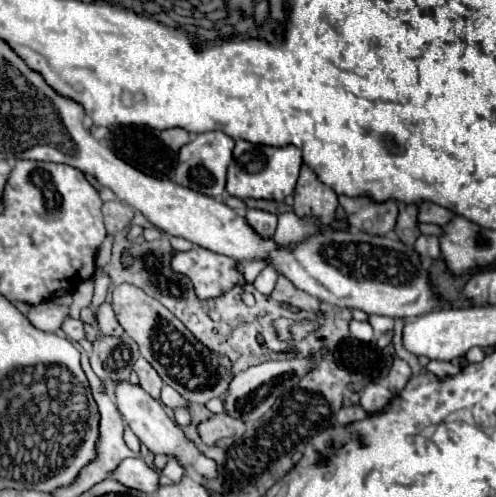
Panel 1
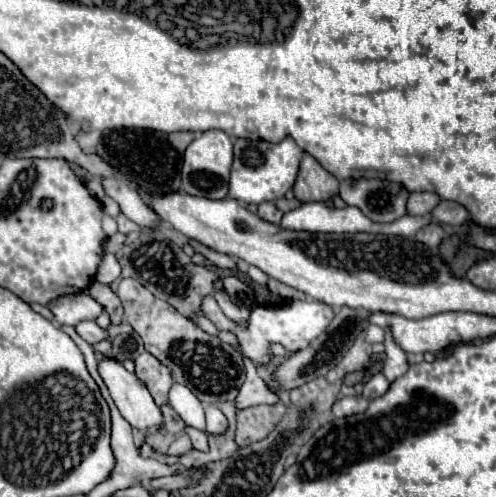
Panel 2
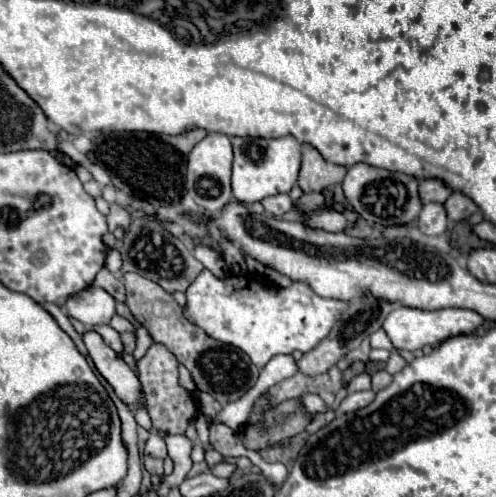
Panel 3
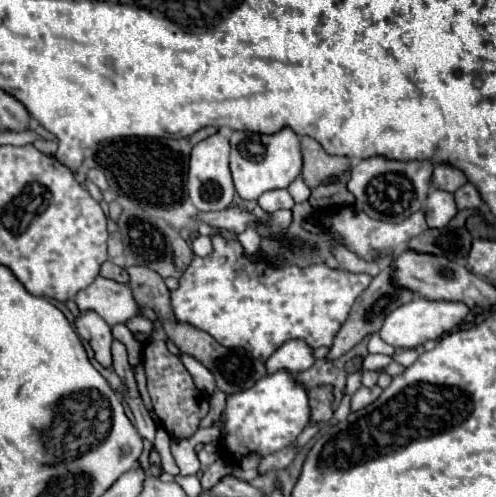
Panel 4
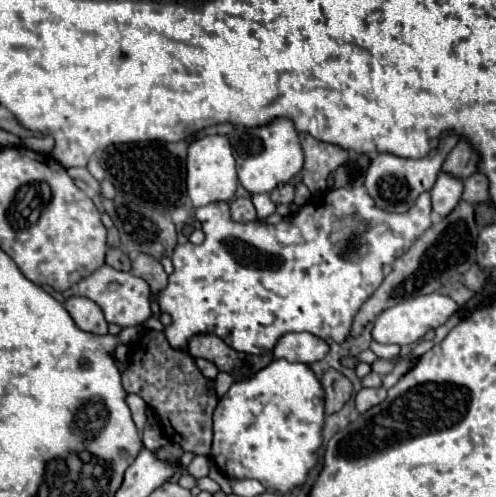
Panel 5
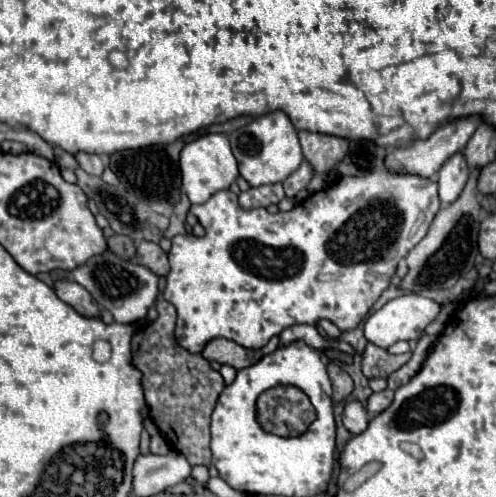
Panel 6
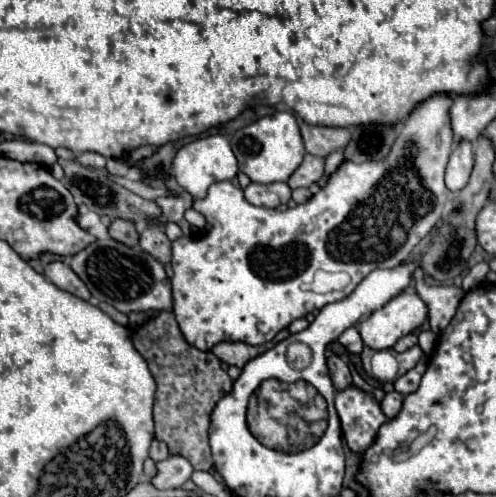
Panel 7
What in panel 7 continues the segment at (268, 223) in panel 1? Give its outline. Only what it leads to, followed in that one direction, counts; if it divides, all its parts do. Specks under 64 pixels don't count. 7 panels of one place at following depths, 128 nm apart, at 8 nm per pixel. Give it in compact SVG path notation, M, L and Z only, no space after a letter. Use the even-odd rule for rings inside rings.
M306 154L304 162L298 166L298 170L288 178L288 186L290 190L300 188L300 186L310 186L312 182L318 182L324 174L324 158Z

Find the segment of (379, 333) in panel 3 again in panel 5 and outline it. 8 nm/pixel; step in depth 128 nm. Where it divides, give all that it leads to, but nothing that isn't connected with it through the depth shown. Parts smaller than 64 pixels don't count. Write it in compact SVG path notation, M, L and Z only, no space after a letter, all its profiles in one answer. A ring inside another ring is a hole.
M376 340L370 342L370 350L372 350L378 358L386 358L386 360L400 354L400 346L396 346L396 344L380 344L380 342L376 342Z

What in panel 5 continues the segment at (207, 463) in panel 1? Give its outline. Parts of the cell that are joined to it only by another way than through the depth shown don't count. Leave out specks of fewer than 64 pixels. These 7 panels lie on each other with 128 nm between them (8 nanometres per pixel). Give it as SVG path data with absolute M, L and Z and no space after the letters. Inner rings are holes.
M74 296L74 298L66 300L64 308L68 310L68 314L72 316L74 324L80 330L92 332L92 334L98 334L98 336L108 334L108 324L104 320L104 314L102 314L102 310L92 300Z

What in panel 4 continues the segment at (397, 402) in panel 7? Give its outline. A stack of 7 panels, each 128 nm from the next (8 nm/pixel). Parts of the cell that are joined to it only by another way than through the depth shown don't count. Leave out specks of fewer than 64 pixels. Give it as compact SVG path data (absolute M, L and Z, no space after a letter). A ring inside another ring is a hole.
M374 386L374 388L360 388L354 396L352 396L352 412L360 410L360 408L366 408L368 404L372 404L378 396L380 396L380 386Z

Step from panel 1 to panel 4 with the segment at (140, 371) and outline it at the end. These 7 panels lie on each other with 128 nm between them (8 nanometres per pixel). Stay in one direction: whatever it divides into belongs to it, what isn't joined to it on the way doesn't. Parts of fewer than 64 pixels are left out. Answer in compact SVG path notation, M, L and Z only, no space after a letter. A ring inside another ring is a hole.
M148 340L144 346L144 366L146 366L146 380L148 380L148 392L152 398L152 406L160 422L164 424L166 432L172 438L188 438L196 432L198 422L208 414L208 396L200 396L196 390L192 376L176 358L174 354L168 352L168 346L164 340Z

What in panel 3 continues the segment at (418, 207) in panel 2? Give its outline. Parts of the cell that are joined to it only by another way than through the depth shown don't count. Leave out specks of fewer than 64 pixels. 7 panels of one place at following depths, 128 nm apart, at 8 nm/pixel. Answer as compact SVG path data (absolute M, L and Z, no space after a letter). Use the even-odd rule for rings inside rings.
M422 180L418 186L418 194L422 204L428 204L428 202L444 204L444 200L452 194L452 190L446 188L440 180Z

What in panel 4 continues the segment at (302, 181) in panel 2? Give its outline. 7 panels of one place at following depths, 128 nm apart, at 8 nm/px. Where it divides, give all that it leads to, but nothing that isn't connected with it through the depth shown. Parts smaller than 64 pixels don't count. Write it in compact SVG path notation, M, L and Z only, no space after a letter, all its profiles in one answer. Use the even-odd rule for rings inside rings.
M310 136L302 138L302 156L304 156L302 180L306 182L308 188L316 188L330 178L338 178L350 168L348 158L326 154L322 146Z

